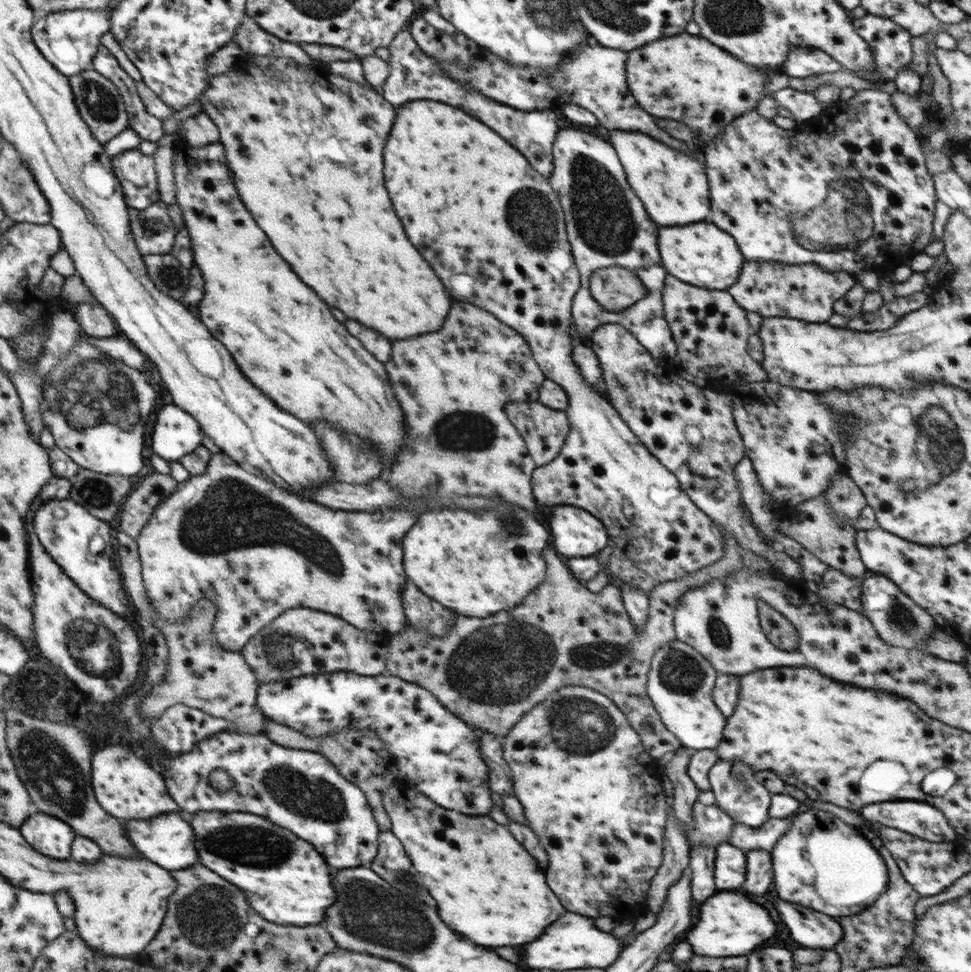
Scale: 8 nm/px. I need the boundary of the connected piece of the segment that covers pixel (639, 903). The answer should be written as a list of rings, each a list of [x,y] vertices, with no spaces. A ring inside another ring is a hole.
[[[567,686],[550,694],[549,698],[538,706],[534,706],[522,716],[516,726],[512,726],[510,734],[502,738],[503,759],[511,768],[513,778],[513,794],[523,806],[527,826],[537,833],[541,839],[541,846],[545,847],[549,855],[549,864],[545,874],[548,876],[549,886],[553,889],[565,906],[565,911],[594,920],[599,917],[609,917],[617,923],[624,919],[633,919],[641,916],[647,910],[647,897],[652,888],[652,880],[661,868],[662,862],[662,836],[666,830],[666,794],[660,786],[658,772],[652,772],[654,760],[646,758],[644,745],[639,734],[632,728],[628,717],[617,708],[613,699],[583,686]]]

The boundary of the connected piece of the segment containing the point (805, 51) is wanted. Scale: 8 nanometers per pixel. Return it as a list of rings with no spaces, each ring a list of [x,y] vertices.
[[[797,47],[793,49],[786,62],[784,70],[789,77],[806,78],[817,74],[834,73],[843,70],[842,63],[830,56],[825,56],[820,49],[814,47]]]

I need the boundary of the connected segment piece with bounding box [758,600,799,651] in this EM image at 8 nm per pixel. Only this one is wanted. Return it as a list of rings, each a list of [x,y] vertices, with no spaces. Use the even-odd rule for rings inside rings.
[[[764,600],[758,602],[760,602],[759,621],[767,639],[783,651],[794,650],[799,643],[797,628]]]

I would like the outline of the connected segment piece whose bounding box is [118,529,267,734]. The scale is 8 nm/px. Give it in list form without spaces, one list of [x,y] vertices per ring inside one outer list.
[[[118,529],[119,556],[126,586],[134,599],[135,608],[140,618],[161,629],[169,647],[169,663],[167,675],[145,698],[139,708],[143,720],[156,721],[172,706],[186,704],[200,708],[218,718],[227,718],[237,724],[238,733],[266,733],[267,714],[258,704],[261,685],[256,671],[247,661],[241,651],[234,652],[225,649],[217,639],[214,627],[217,621],[218,606],[210,600],[206,604],[194,606],[194,614],[185,621],[175,623],[163,617],[157,611],[145,583],[144,566],[141,560],[139,542],[123,529]]]

